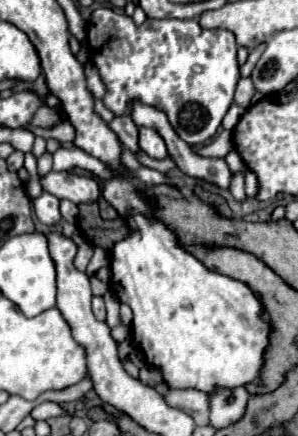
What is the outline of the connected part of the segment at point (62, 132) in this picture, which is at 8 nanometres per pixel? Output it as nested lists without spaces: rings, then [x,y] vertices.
[[[65,121],[65,123],[59,123],[51,129],[41,129],[41,127],[35,127],[33,123],[27,123],[23,129],[35,133],[37,137],[43,137],[43,139],[57,139],[57,141],[71,141],[75,137],[73,133],[73,127]]]

